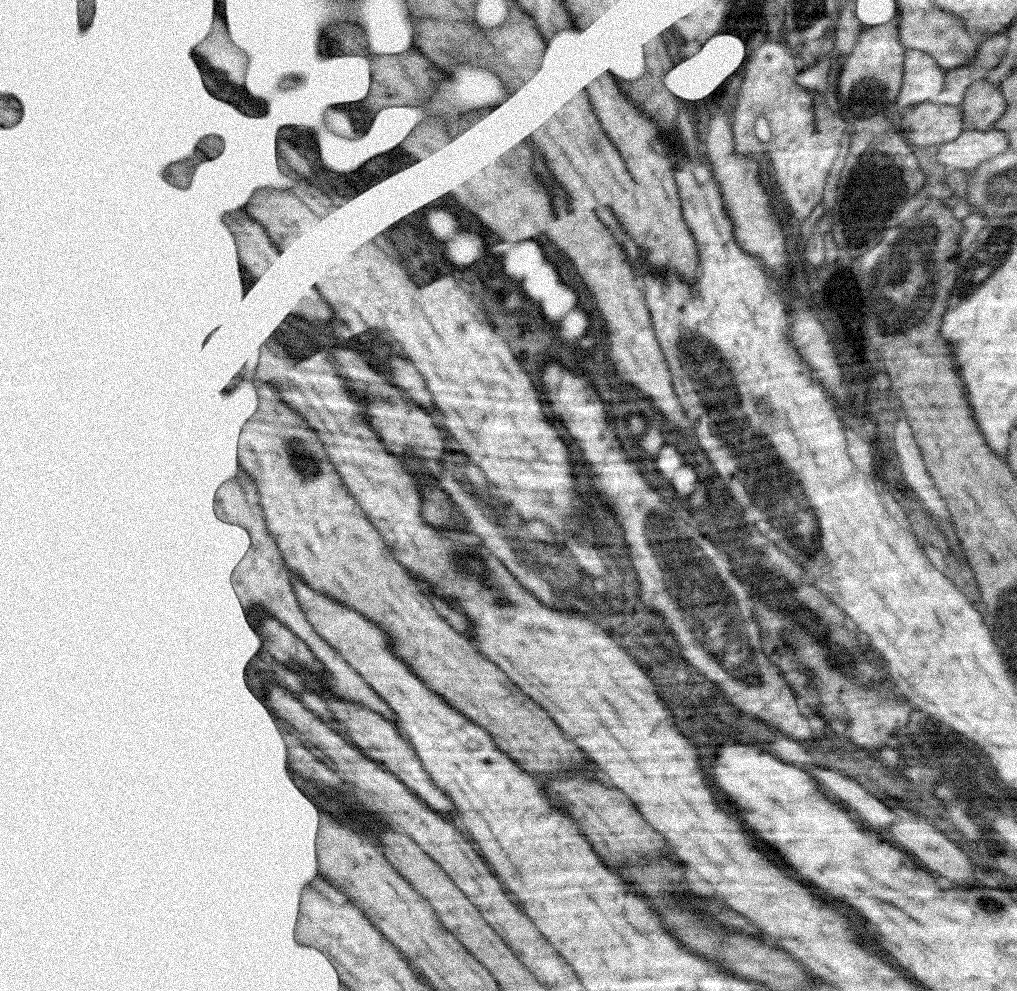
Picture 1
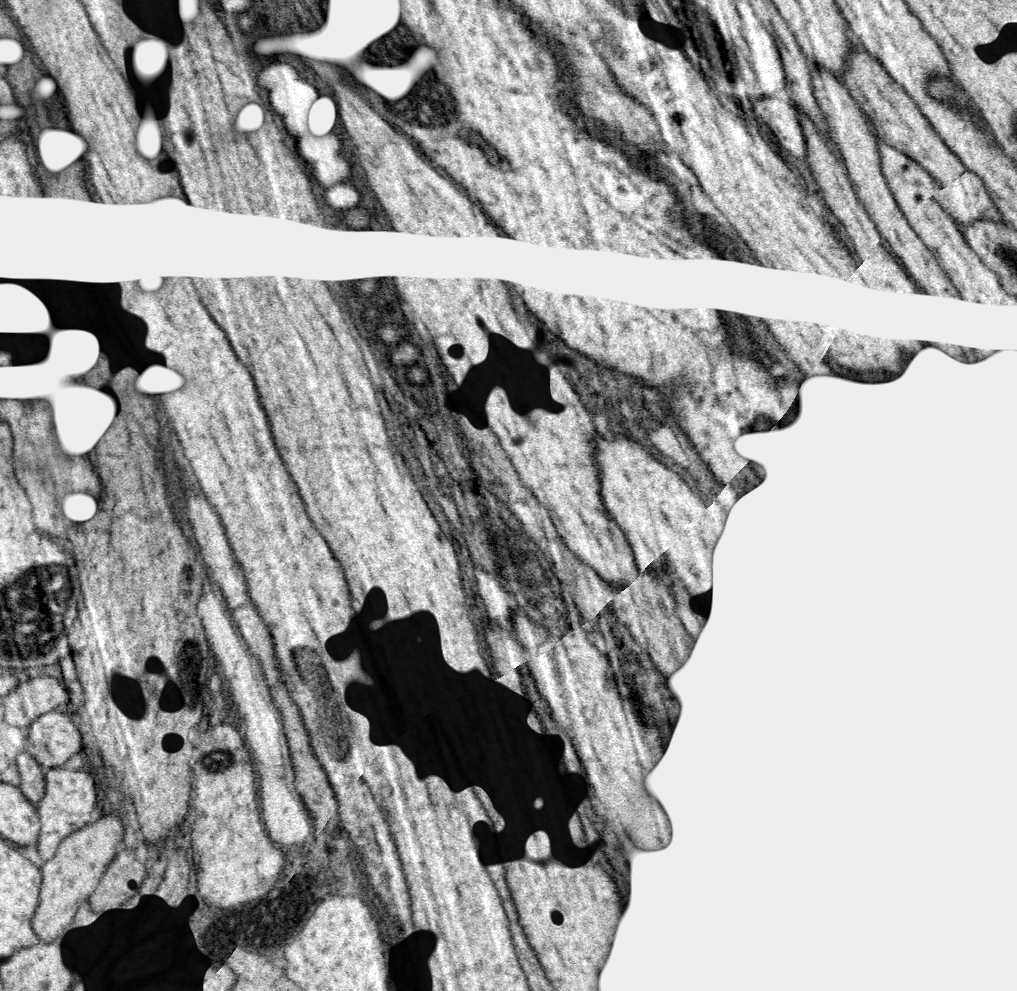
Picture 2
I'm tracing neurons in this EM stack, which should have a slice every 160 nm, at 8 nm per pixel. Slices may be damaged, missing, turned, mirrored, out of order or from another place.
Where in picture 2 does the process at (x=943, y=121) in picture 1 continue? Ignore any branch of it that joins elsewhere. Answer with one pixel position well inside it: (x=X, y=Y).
(x=52, y=739)

